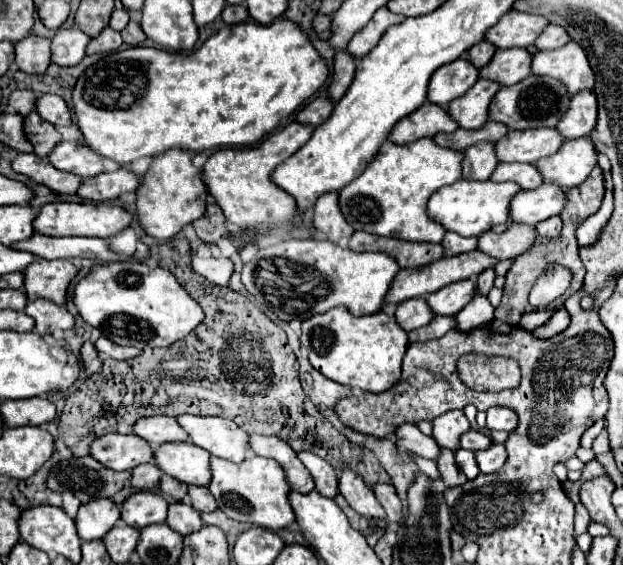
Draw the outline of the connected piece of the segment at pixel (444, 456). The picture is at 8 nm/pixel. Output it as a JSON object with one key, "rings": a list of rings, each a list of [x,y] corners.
{"rings":[[[439,447],[439,461],[437,461],[441,479],[445,483],[445,487],[455,487],[455,485],[463,485],[463,481],[467,481],[467,477],[463,477],[463,471],[459,469],[453,451],[447,451],[443,447]]]}

